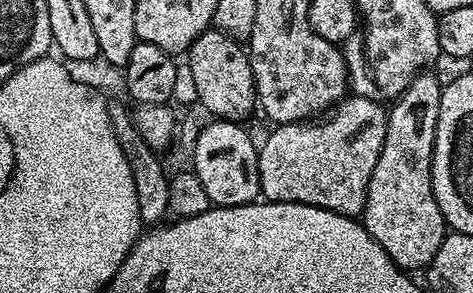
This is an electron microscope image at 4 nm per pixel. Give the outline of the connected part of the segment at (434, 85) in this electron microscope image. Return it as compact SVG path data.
M427 70L420 72L401 95L394 97L395 105L390 105L385 146L381 146L381 158L377 158L373 178L369 178L361 217L363 229L404 270L426 269L449 234L431 185L433 138L437 134L437 114L443 93L441 80L431 74Z

